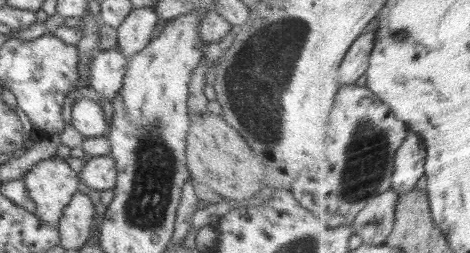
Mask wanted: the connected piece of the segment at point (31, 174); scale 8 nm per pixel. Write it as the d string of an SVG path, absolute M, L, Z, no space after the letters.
M57 154L28 165L22 179L30 198L35 202L34 214L54 228L57 228L73 194L82 189L80 178Z

